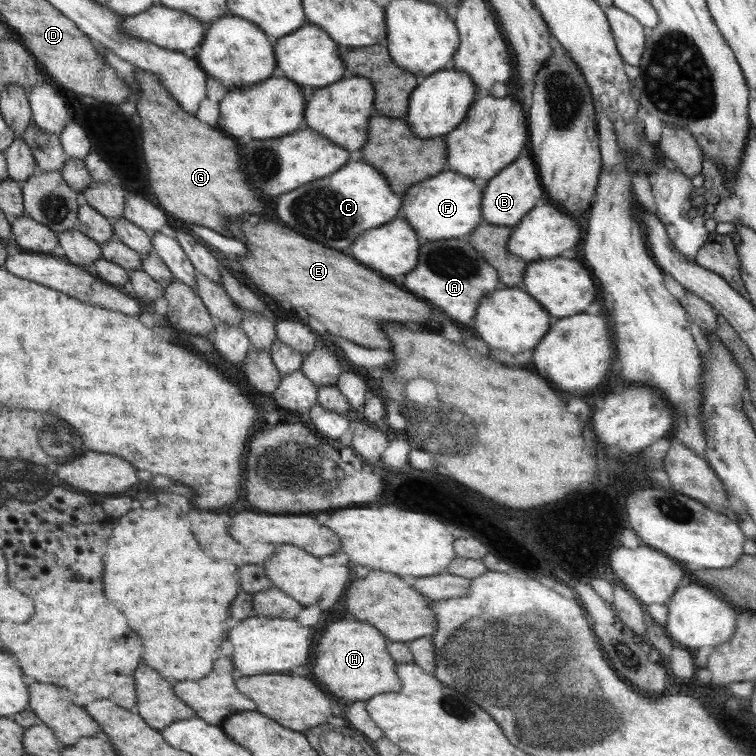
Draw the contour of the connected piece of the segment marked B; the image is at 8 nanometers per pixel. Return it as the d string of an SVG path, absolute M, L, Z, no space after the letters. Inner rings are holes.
M522 158L506 166L500 174L484 183L482 198L482 217L488 224L502 227L516 227L545 196L545 186L541 180L537 164L530 158Z

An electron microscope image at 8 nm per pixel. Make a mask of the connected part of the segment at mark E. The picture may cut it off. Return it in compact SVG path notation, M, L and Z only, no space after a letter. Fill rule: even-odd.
M232 220L236 222L236 226L242 230L242 236L246 236L246 248L248 254L238 258L242 274L248 282L252 282L260 292L264 292L266 296L272 296L272 300L276 302L290 302L290 306L294 310L306 310L308 316L320 320L326 326L326 333L341 336L350 342L356 342L360 346L366 348L390 348L390 340L384 336L384 332L380 330L382 322L426 322L430 320L430 314L434 314L434 308L430 304L426 304L424 300L418 300L416 296L408 294L406 290L402 290L400 286L384 280L382 276L378 276L376 272L368 270L366 266L358 264L354 258L326 248L314 240L308 240L306 236L280 226L276 222L268 222L262 220L258 226L252 226L250 222L240 222L240 220Z

